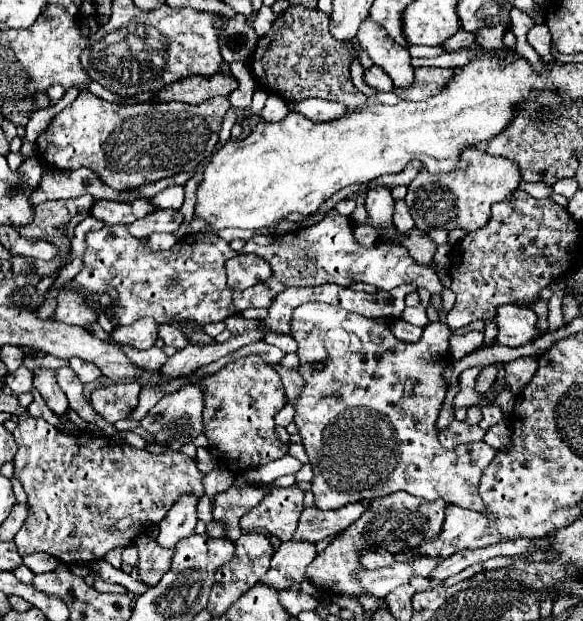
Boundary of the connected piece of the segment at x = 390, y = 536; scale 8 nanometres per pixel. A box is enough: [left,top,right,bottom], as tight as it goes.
[307,491,445,595]

